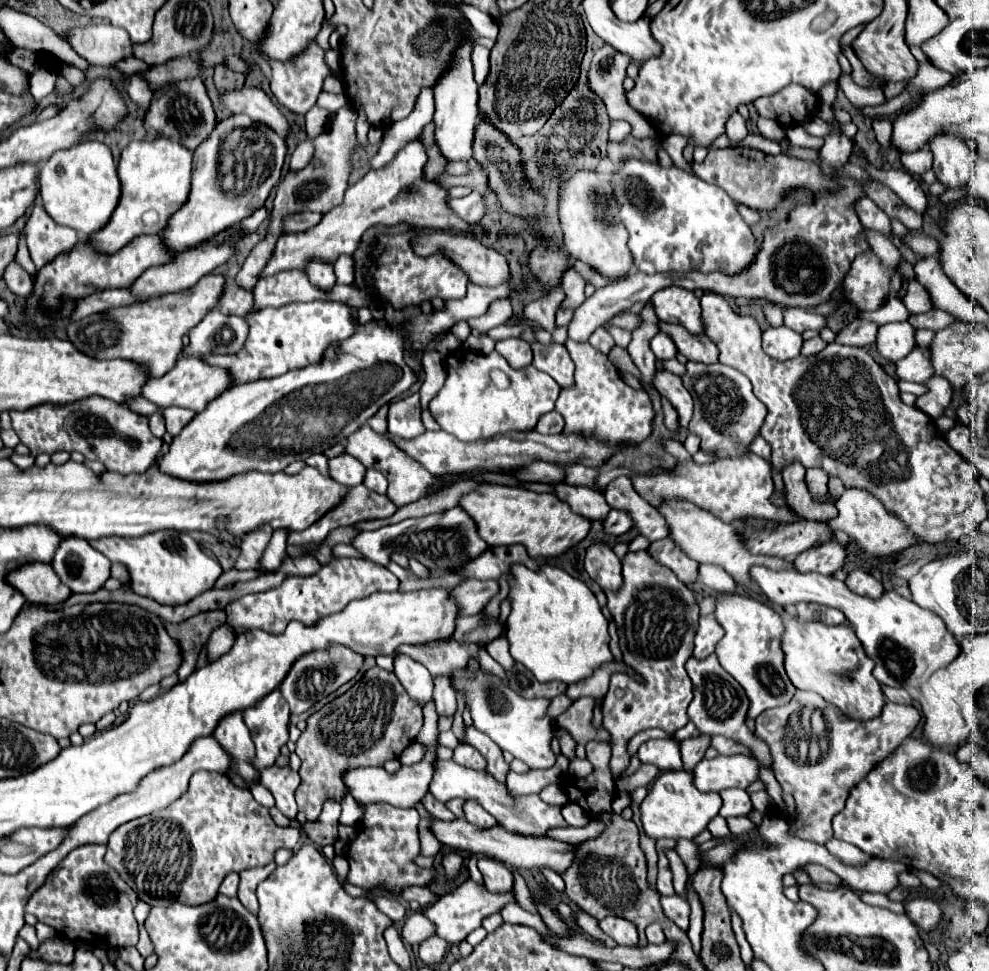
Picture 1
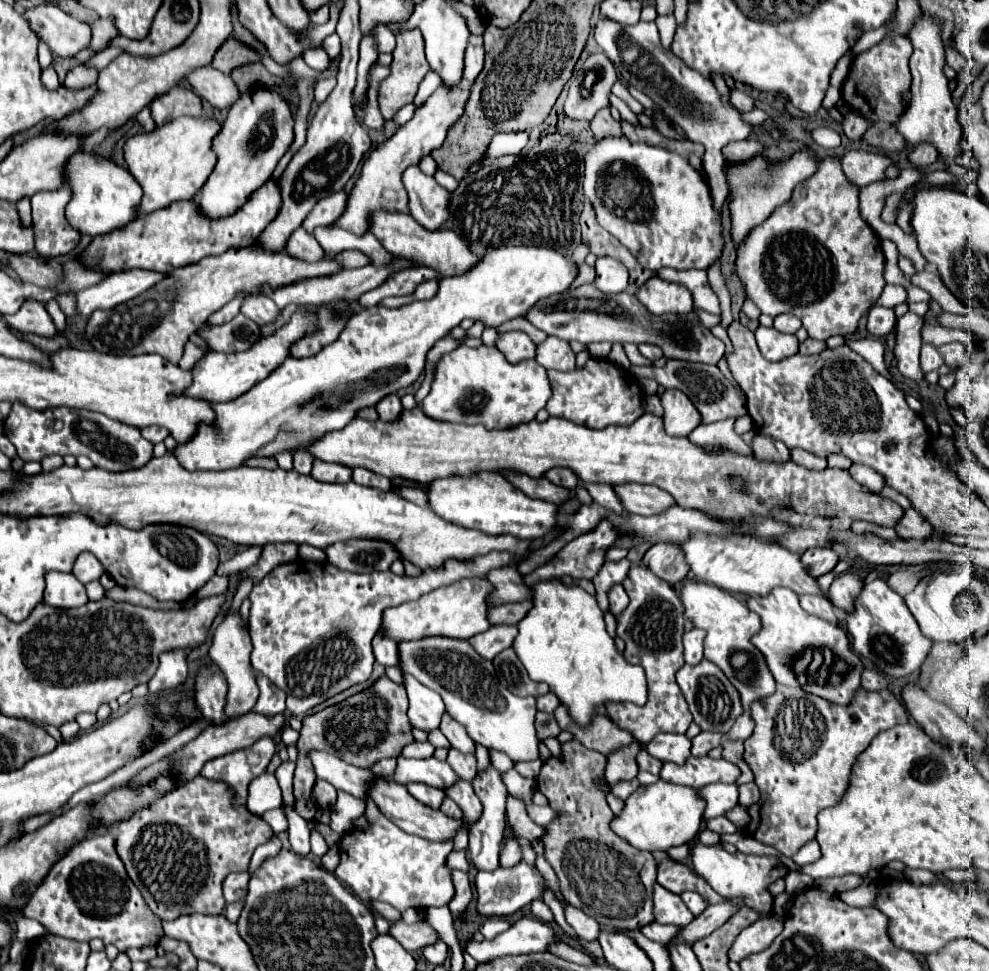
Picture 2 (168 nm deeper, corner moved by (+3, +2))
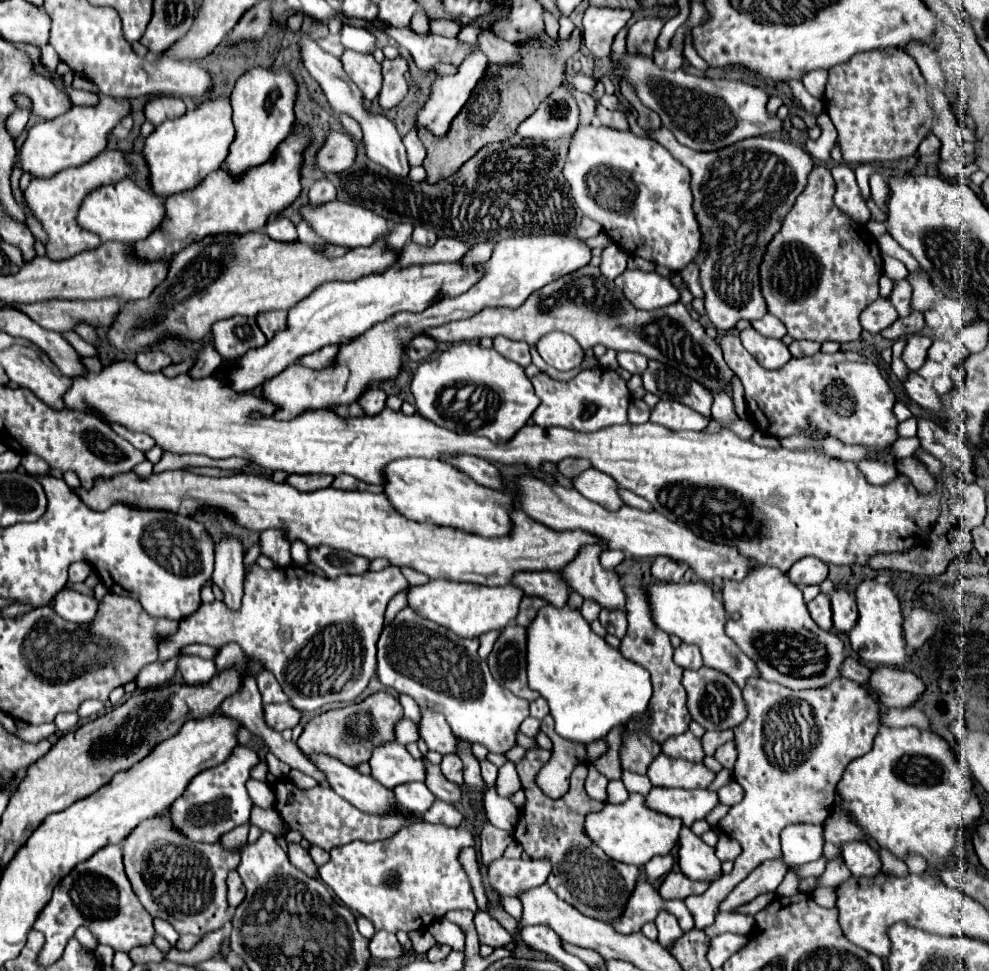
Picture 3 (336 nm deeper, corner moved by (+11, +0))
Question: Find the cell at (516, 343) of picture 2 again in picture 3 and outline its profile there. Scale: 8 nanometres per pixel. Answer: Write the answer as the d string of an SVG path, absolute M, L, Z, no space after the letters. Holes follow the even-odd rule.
M504 336L500 338L494 338L494 348L504 354L508 360L520 364L520 366L528 366L532 360L530 360L530 346L520 342L520 340L508 340Z

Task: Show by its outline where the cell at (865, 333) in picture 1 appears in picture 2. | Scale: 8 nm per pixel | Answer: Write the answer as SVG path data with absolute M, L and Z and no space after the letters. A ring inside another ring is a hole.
M872 308L868 312L868 324L866 324L866 330L874 336L884 336L888 332L892 332L896 324L896 316L894 316L894 310L892 308Z

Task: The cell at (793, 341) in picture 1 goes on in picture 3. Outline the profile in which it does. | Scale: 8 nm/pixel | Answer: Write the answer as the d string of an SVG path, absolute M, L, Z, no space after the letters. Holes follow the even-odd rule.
M746 328L744 332L740 332L740 340L742 346L760 362L760 366L768 370L782 368L792 358L782 340L764 338L754 328Z

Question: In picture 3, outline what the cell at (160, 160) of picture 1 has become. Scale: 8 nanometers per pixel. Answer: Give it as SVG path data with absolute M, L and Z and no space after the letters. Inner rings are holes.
M230 96L210 98L184 116L160 124L144 142L144 156L152 172L150 180L154 192L166 198L172 192L184 192L200 184L208 172L214 172L224 164L234 136Z

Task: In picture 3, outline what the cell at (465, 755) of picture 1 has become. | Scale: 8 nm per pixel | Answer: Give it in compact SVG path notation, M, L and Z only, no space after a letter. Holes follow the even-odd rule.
M452 754L444 756L440 768L442 768L444 776L446 776L450 782L454 782L454 784L458 784L458 786L464 784L464 780L462 780L462 760L460 760L458 756L452 756Z

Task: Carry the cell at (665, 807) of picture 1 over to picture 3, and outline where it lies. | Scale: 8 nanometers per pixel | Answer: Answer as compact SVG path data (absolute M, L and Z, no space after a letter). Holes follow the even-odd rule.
M630 794L630 798L624 804L604 804L600 812L588 814L584 822L586 836L596 846L600 846L608 858L638 868L642 868L654 856L668 854L678 840L680 828L682 828L682 820L662 816L660 812L652 812L650 808L644 808L642 794Z

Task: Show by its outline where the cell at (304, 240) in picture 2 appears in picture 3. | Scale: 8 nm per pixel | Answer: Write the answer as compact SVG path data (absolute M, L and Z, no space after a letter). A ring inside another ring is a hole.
M276 214L276 216L270 216L264 230L268 232L268 236L272 236L274 240L296 240L296 228L294 224L284 218L282 214Z

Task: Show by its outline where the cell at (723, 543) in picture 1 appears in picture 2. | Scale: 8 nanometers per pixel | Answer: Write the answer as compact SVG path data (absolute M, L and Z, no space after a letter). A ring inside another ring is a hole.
M618 484L614 486L618 498L624 502L626 510L632 514L642 516L656 516L666 512L668 508L676 506L676 500L672 494L658 486L648 484Z

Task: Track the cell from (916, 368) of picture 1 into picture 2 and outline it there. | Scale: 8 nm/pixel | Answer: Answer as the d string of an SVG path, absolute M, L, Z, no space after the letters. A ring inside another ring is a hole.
M922 344L922 352L920 352L920 368L924 374L932 372L932 370L938 370L940 366L944 364L942 356L938 354L936 346L932 344Z

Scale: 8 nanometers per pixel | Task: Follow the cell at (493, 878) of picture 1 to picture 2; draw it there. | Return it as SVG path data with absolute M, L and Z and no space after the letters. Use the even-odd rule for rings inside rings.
M492 762L488 764L488 768L484 772L478 772L476 778L472 780L472 788L476 792L476 796L480 798L480 802L484 804L484 812L480 816L480 820L476 824L472 824L470 830L470 846L468 846L468 854L472 860L472 866L476 870L486 870L492 872L496 870L498 864L498 856L500 856L500 846L504 842L504 828L506 828L506 798L508 798L508 790L506 784L502 782L502 772L496 770L492 766Z

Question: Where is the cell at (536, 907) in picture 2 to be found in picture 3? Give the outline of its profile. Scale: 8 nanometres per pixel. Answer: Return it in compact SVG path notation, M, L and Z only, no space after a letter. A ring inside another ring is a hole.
M510 896L500 898L500 906L502 906L510 916L514 916L516 920L520 920L520 916L522 916L522 904L520 904L518 898L510 898Z

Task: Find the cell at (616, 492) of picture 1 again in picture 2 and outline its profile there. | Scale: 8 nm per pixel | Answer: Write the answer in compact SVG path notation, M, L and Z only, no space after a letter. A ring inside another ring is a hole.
M586 484L586 488L598 506L602 506L602 508L618 514L618 516L626 512L624 504L620 502L620 498L616 496L616 492L610 484Z

